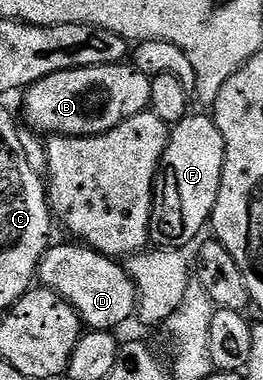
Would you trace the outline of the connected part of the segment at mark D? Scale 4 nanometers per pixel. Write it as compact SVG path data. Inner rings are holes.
M71 243L72 245L53 244L44 252L44 258L36 269L36 276L43 288L54 291L66 303L74 307L74 311L80 316L81 322L92 331L116 331L119 325L124 325L133 319L134 310L137 308L136 289L127 277L123 264L119 260L106 257L102 253L89 249L83 243Z

